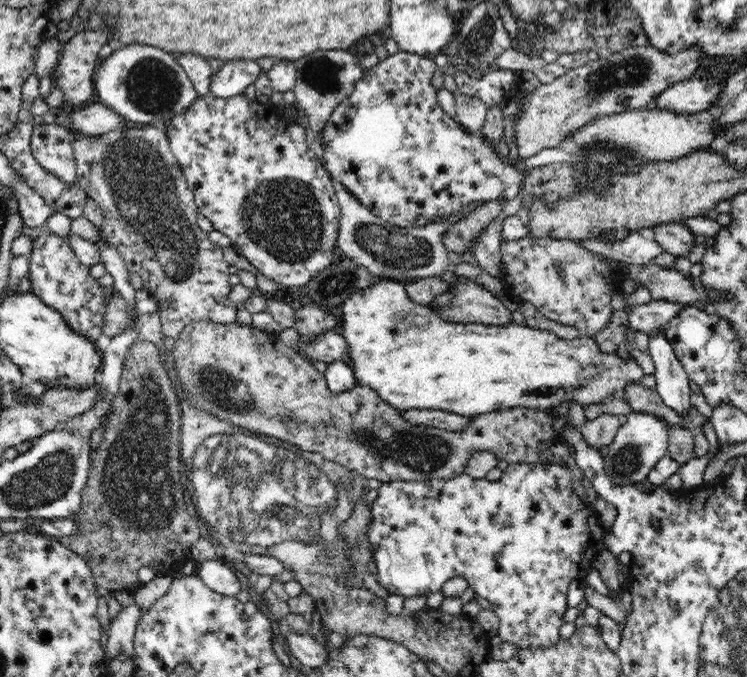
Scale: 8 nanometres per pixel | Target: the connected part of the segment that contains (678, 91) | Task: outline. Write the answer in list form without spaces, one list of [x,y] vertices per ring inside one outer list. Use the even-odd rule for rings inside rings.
[[[697,77],[684,79],[663,90],[653,100],[653,107],[677,113],[697,113],[711,107],[723,87],[720,82],[708,82]]]

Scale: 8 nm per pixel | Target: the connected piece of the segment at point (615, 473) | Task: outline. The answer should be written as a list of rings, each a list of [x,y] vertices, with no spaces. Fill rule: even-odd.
[[[631,412],[627,420],[615,434],[614,440],[609,444],[607,456],[603,456],[604,468],[609,479],[614,484],[638,484],[646,481],[656,463],[667,455],[669,428],[662,419],[648,413]]]

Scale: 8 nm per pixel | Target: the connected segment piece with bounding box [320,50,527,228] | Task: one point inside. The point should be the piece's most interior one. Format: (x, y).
(389, 143)

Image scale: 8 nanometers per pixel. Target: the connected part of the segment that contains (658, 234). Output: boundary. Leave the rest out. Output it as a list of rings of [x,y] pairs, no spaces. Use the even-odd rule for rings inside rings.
[[[658,224],[648,233],[664,250],[675,257],[687,257],[693,247],[695,234],[682,224]]]

